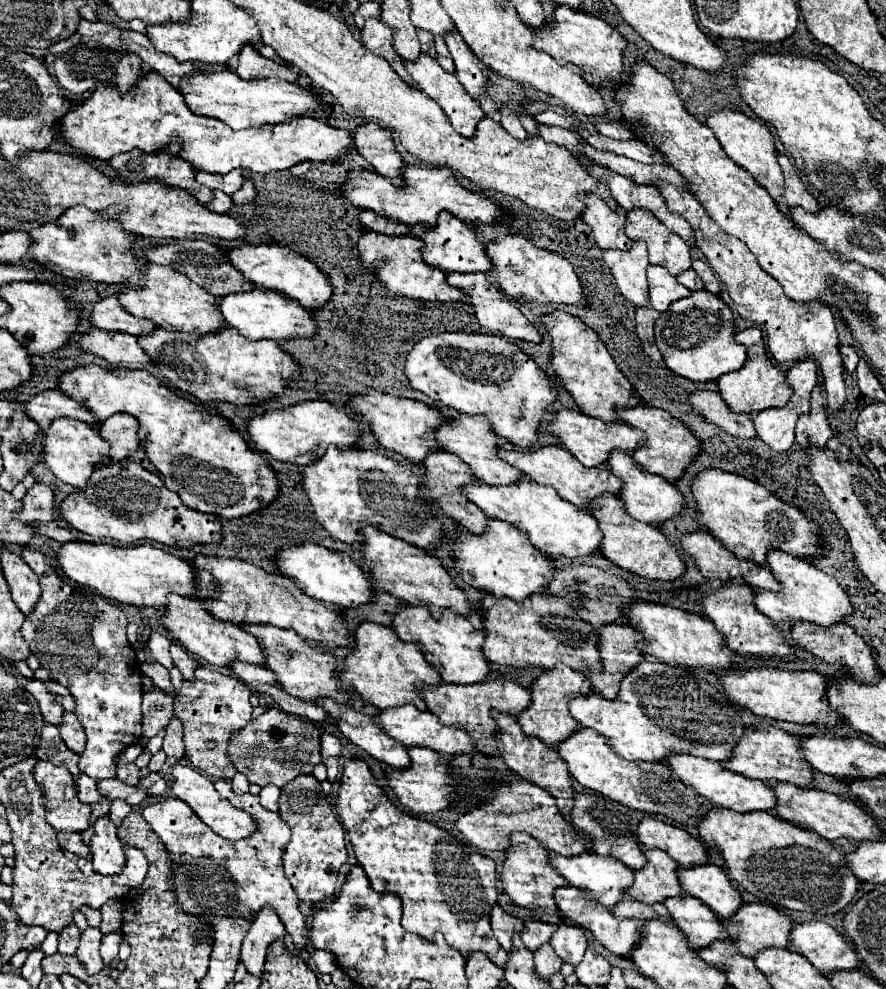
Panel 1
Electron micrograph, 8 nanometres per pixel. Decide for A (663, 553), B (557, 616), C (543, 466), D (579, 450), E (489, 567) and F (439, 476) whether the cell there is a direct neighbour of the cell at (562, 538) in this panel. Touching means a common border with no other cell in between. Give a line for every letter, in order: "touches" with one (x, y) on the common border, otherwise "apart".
A: touches (599, 529)
B: apart
C: touches (556, 491)
D: apart
E: touches (523, 532)
F: touches (471, 500)

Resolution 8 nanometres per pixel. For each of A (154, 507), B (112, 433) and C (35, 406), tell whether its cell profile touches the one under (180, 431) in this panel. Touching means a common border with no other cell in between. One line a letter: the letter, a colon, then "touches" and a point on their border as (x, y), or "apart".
A: touches (183, 502)
B: touches (136, 421)
C: touches (81, 404)

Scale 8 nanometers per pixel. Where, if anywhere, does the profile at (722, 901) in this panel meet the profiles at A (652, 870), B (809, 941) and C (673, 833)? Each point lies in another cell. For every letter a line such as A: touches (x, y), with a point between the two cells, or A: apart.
A: touches (679, 881)
B: apart
C: touches (693, 866)

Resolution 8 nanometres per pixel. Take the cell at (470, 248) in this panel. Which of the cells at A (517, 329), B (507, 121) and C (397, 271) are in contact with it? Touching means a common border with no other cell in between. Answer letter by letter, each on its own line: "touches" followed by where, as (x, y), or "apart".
A: touches (465, 272)
B: apart
C: touches (423, 257)

